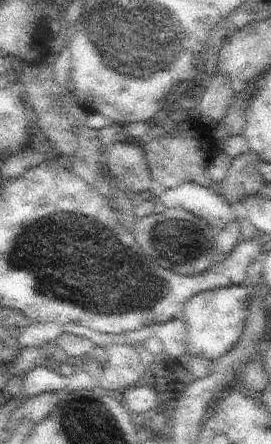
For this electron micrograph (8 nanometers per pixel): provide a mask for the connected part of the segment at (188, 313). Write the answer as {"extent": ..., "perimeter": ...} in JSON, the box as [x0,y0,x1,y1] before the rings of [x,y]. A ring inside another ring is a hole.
{"extent":[184,284,253,360],"perimeter":[[[231,284],[226,288],[205,290],[193,294],[185,306],[184,322],[189,332],[189,352],[201,354],[210,360],[218,360],[227,352],[235,349],[245,329],[245,320],[249,315],[253,291],[243,285]]]}

